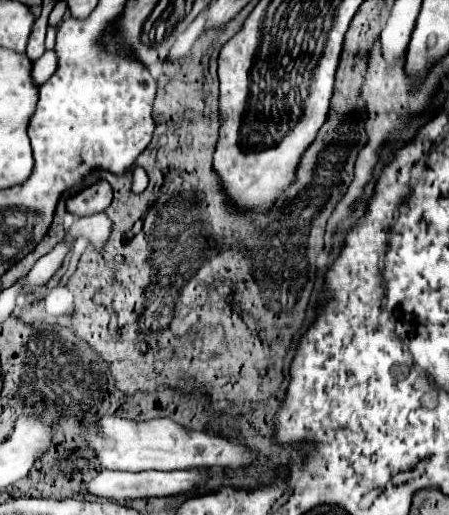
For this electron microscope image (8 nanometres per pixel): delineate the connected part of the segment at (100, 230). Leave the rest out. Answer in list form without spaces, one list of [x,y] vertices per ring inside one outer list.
[[[101,212],[101,214],[79,218],[71,228],[71,238],[77,238],[79,234],[87,234],[89,242],[97,250],[101,250],[109,240],[109,232],[111,232],[111,220]]]

